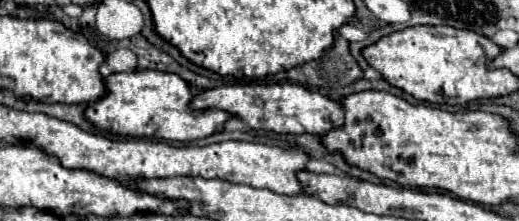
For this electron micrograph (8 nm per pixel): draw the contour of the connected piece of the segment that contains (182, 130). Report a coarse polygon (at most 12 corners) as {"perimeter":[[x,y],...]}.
{"perimeter":[[163,71],[111,73],[85,119],[121,137],[195,141],[231,117],[193,111]]}

